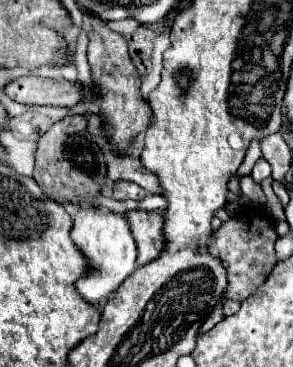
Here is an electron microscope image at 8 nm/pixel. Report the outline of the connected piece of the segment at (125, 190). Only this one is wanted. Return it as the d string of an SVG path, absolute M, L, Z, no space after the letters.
M117 180L113 184L113 198L115 200L143 200L147 196L145 188L129 180Z

